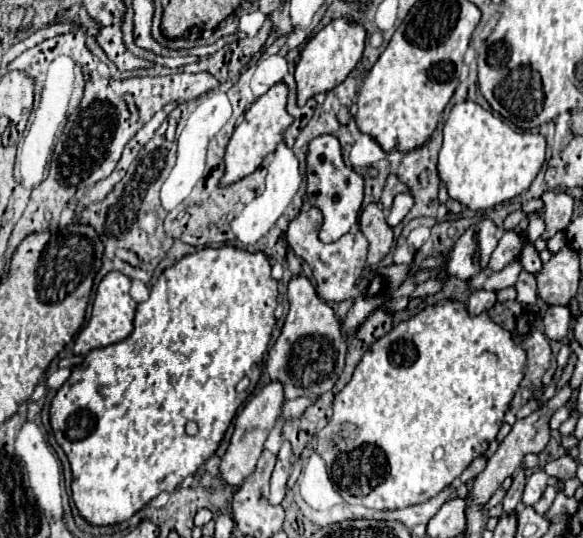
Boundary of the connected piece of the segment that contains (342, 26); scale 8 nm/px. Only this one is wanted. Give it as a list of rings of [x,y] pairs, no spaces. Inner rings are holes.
[[[334,19],[322,31],[318,31],[302,49],[300,59],[296,63],[296,85],[298,85],[298,105],[304,105],[310,97],[318,93],[326,93],[340,85],[348,73],[356,67],[364,53],[366,31],[362,25],[350,19]]]

